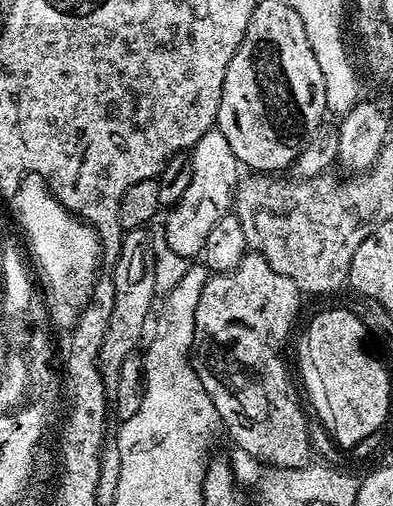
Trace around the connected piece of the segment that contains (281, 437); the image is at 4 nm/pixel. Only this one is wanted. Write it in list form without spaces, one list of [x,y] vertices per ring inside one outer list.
[[[249,254],[242,258],[242,262],[234,270],[209,275],[206,286],[202,286],[202,298],[198,298],[198,310],[196,311],[196,331],[203,337],[197,339],[194,345],[196,373],[202,382],[202,390],[206,390],[206,394],[210,394],[210,402],[214,402],[214,410],[223,431],[224,428],[228,431],[229,438],[236,443],[235,447],[239,451],[248,452],[265,465],[275,466],[277,469],[303,468],[309,463],[310,457],[308,455],[312,452],[312,444],[308,441],[308,420],[304,417],[304,412],[300,409],[300,404],[296,401],[291,386],[288,385],[288,368],[284,365],[284,343],[288,340],[288,327],[296,320],[296,311],[300,308],[300,299],[302,299],[302,293],[294,282],[290,282],[290,278],[278,274],[278,270],[274,270],[268,265],[266,258]]]

